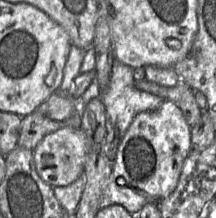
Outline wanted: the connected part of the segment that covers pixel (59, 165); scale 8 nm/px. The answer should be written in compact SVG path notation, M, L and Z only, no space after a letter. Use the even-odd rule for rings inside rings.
M65 127L44 136L33 150L38 175L52 188L68 186L84 172L89 140L81 128Z

